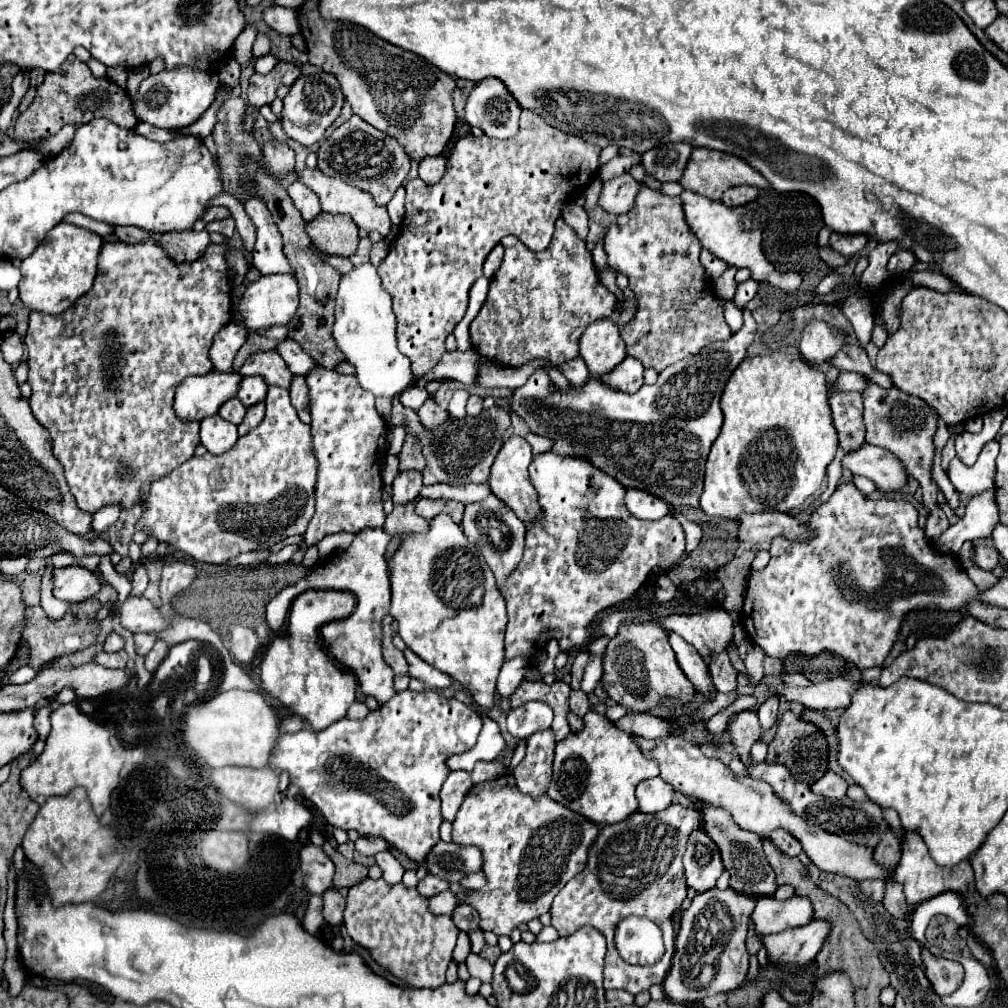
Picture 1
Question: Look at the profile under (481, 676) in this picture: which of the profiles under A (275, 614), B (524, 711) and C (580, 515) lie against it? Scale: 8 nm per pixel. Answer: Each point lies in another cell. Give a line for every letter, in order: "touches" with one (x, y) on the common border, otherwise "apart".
A: touches (390, 585)
B: apart
C: touches (506, 621)

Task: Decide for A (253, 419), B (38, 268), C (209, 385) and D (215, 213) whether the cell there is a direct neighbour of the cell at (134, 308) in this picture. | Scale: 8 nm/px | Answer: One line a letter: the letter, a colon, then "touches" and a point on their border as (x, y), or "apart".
A: apart
B: touches (80, 295)
C: touches (175, 394)
D: apart

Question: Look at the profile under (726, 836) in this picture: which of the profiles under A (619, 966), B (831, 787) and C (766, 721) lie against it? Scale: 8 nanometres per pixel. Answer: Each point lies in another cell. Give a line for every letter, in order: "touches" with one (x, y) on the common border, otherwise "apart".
A: touches (701, 817)
B: apart
C: apart

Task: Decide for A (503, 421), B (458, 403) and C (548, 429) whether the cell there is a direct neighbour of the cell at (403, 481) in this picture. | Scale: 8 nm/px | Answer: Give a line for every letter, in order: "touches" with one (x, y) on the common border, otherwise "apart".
A: touches (422, 478)
B: apart
C: apart

